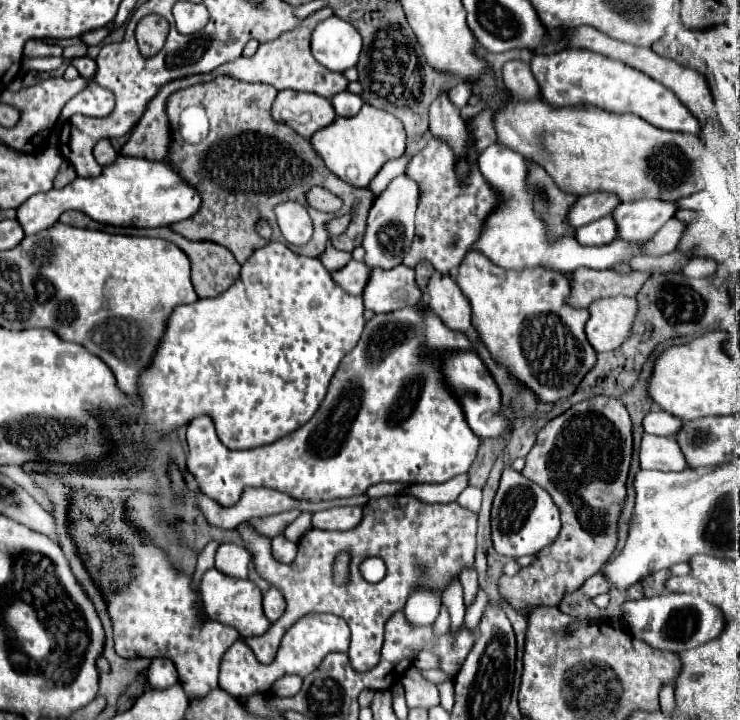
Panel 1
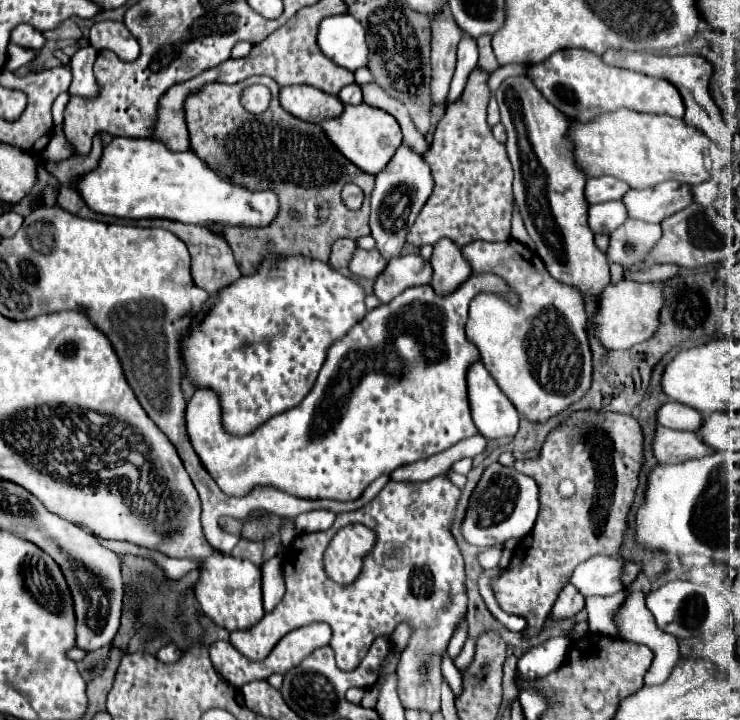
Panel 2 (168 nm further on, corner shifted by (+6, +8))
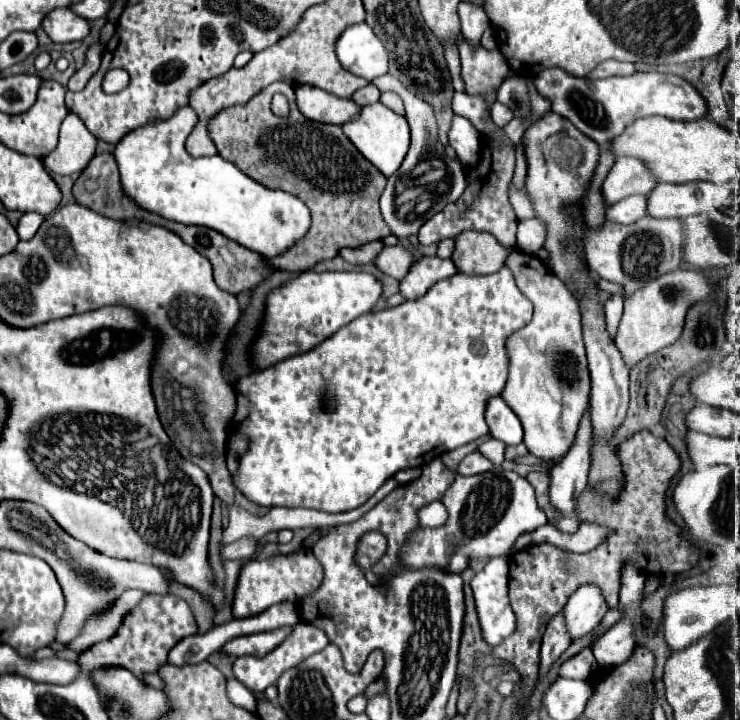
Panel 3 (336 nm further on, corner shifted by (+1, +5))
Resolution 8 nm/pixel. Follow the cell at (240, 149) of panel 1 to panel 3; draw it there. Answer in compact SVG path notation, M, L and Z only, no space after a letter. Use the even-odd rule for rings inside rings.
M273 82L247 104L221 110L221 114L209 120L207 130L219 156L233 162L255 182L297 196L311 210L311 228L305 238L297 240L277 258L265 258L271 268L281 272L305 272L317 262L333 260L345 246L361 246L389 236L389 226L379 212L379 196L387 178L357 152L341 132L341 126L307 120L297 110L295 92L287 82ZM275 92L287 96L291 106L289 116L275 116L271 112L271 98Z

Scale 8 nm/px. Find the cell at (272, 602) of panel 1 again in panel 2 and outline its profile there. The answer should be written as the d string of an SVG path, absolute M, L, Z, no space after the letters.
M272 557L262 565L262 591L264 591L264 609L272 611L284 597L282 557Z

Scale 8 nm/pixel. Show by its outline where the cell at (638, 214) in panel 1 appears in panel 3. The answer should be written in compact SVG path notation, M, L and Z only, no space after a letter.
M713 182L657 184L647 194L647 214L653 218L687 218L715 208L717 186Z

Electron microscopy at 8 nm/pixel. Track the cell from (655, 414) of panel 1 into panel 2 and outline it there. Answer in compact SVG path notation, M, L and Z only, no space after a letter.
M670 401L658 411L658 423L678 431L698 431L702 427L704 415L694 407Z

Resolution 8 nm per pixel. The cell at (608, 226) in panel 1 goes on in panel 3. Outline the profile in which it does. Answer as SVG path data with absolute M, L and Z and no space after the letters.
M633 196L633 198L623 198L621 202L607 206L605 218L617 224L633 224L645 214L647 214L647 196Z

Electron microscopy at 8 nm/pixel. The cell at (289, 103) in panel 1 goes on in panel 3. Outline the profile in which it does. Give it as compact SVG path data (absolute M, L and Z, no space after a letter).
M297 86L297 108L305 118L323 122L323 124L345 124L359 114L361 108L355 106L353 100L333 96L315 86Z

